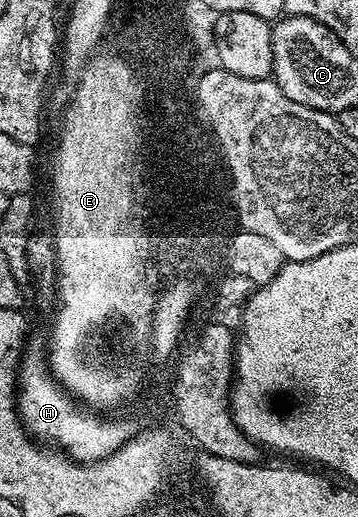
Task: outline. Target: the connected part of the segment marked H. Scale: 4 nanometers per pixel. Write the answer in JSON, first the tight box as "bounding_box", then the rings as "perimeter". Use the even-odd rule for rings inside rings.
{"bounding_box":[16,337,142,463],"perimeter":[[[28,337],[20,360],[16,408],[28,435],[40,443],[52,444],[79,463],[91,463],[111,457],[116,450],[131,443],[142,426],[124,420],[108,420],[76,405],[67,391],[51,377],[46,361],[46,345],[44,337]]]}

